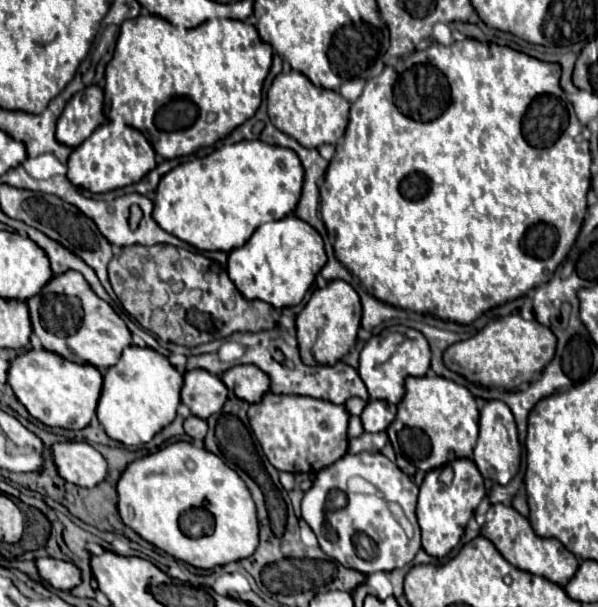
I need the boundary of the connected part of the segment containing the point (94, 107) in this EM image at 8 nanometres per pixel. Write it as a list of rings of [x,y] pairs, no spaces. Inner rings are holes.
[[[97,85],[85,87],[67,103],[57,121],[57,141],[67,147],[81,145],[101,123],[103,117],[103,89]]]

